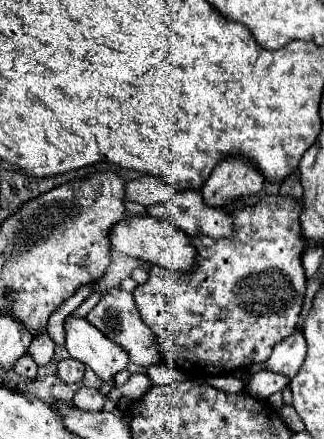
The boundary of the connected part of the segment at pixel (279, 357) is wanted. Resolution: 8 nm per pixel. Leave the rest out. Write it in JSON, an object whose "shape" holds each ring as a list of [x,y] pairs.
{"shape":[[[295,331],[291,337],[287,337],[287,341],[279,341],[279,345],[275,345],[275,349],[267,361],[263,361],[259,365],[252,365],[251,369],[242,369],[242,371],[253,375],[258,370],[267,369],[267,371],[293,379],[297,375],[297,371],[301,369],[303,361],[305,361],[305,337],[303,337],[303,333]]]}

